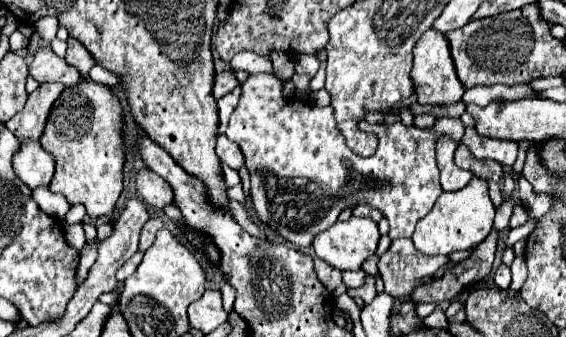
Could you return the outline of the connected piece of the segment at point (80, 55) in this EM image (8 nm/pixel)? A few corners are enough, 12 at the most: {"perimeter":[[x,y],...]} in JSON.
{"perimeter":[[68,38],[66,62],[86,78],[96,64],[78,40]]}

